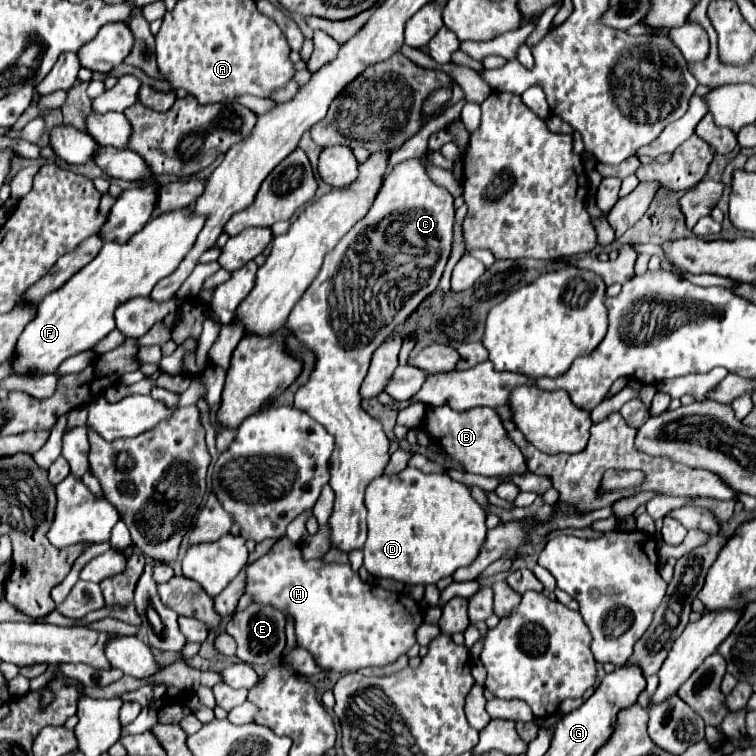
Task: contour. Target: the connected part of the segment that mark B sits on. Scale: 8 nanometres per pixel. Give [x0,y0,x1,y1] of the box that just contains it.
[423,405,527,501]

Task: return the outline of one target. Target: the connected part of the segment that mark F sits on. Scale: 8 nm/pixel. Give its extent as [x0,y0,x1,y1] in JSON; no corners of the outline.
[11,209,205,377]

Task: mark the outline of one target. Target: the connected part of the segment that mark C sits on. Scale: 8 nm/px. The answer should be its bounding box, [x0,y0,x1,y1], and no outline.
[287,159,453,553]

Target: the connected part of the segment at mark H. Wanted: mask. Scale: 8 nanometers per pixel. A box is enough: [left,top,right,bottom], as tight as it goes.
[245,535,421,675]

